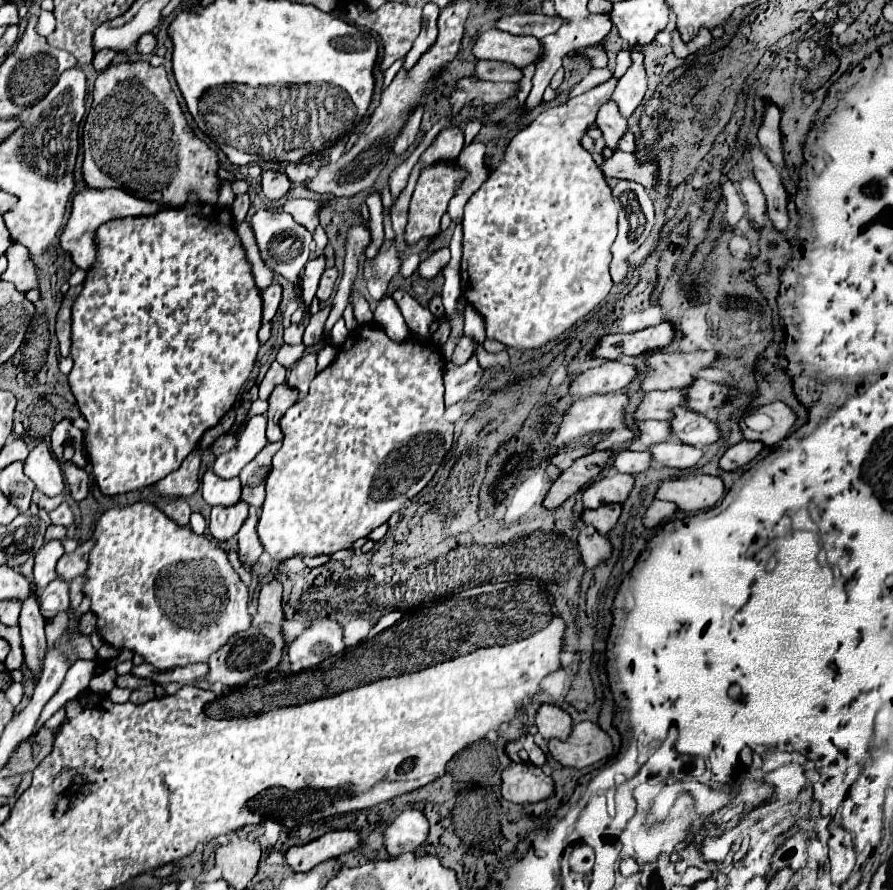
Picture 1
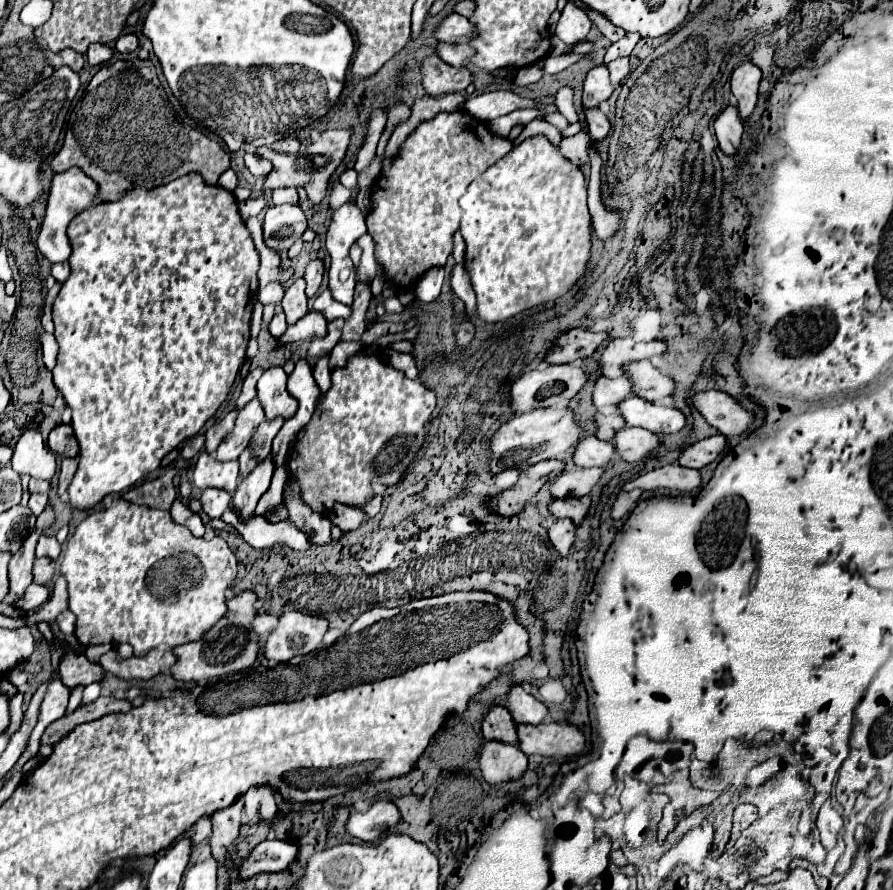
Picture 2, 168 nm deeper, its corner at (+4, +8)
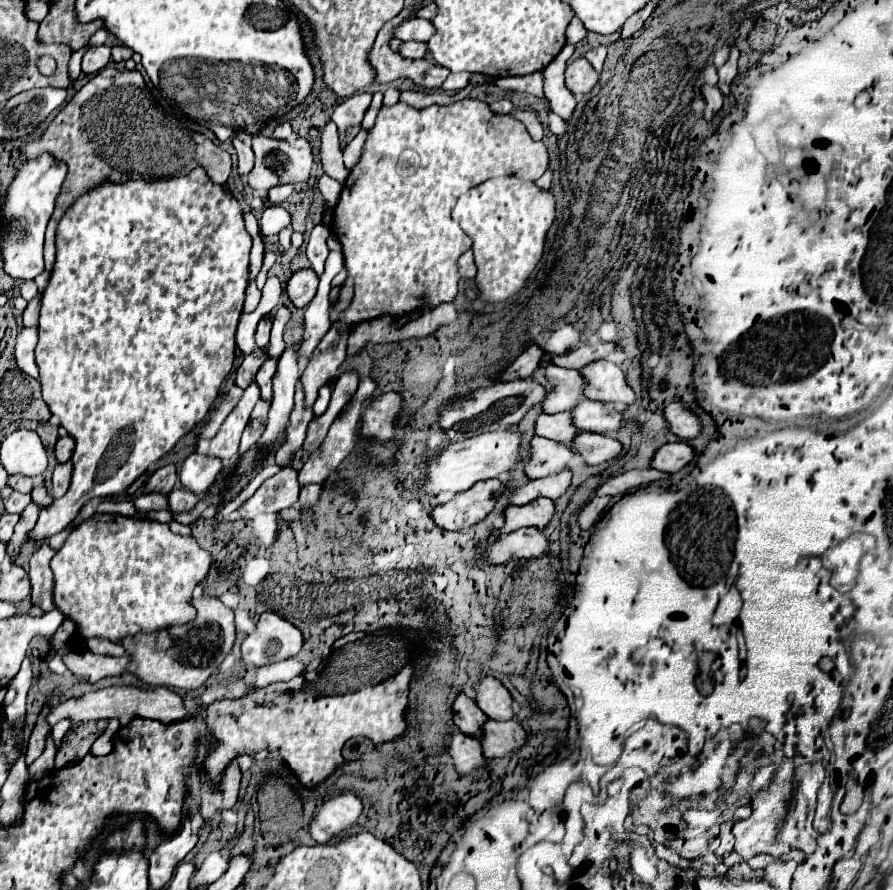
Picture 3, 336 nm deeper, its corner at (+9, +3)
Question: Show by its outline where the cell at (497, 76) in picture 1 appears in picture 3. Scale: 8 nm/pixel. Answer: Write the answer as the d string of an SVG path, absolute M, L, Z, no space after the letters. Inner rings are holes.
M403 42L399 54L405 58L425 58L429 54L429 46L423 42Z

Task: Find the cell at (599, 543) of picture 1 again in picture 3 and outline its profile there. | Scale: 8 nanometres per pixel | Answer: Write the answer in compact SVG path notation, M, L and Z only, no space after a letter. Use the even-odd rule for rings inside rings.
M529 526L511 532L509 536L495 542L487 552L491 564L507 562L509 558L545 558L549 554L549 540L541 528Z

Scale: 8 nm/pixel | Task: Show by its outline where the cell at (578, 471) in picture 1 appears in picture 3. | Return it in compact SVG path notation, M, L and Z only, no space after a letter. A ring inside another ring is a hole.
M501 480L477 482L471 490L437 506L431 516L435 518L435 524L445 530L465 530L485 520L497 502L497 496L503 496L505 492L507 484Z

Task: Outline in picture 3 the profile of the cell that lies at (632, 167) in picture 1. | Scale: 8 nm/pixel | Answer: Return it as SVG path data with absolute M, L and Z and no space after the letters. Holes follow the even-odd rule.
M465 98L463 102L455 102L451 106L437 106L435 104L435 106L423 108L423 110L413 110L411 106L407 106L403 102L397 102L391 108L383 106L377 120L375 120L375 126L369 130L369 138L367 138L367 144L365 144L365 154L359 160L359 164L351 170L351 174L349 174L345 186L343 186L339 204L335 206L333 230L335 230L337 238L343 244L343 258L345 258L345 266L349 270L349 278L341 286L337 302L333 302L331 308L329 308L331 310L331 322L337 320L339 328L345 328L345 326L351 326L351 324L357 324L357 322L363 322L363 320L371 320L371 318L379 318L379 316L385 316L385 314L399 316L401 322L403 322L405 316L409 316L411 312L417 312L423 306L435 306L439 302L451 302L457 294L457 280L459 280L457 258L465 250L471 248L471 238L467 238L467 234L451 218L451 208L453 208L455 200L459 198L459 194L467 192L471 186L477 186L479 182L485 182L485 180L489 180L493 176L501 176L501 174L517 174L517 176L527 178L527 180L537 180L539 176L543 176L543 172L547 168L549 168L549 150L547 150L547 146L543 142L535 142L527 134L527 130L521 122L513 120L509 114L499 116L499 114L491 112L489 104L485 104L481 100Z

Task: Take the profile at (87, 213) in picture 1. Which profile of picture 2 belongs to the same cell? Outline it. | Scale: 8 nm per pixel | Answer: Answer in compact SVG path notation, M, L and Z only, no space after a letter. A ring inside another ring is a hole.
M68 169L62 173L54 173L52 177L52 185L50 185L50 193L48 193L48 201L46 201L46 213L40 225L40 233L38 233L38 251L52 263L60 263L66 261L70 255L70 243L68 243L68 235L66 235L66 227L72 221L72 217L84 209L88 209L92 205L92 199L96 195L98 187L94 181L90 181L90 177L86 177L82 173L82 169Z

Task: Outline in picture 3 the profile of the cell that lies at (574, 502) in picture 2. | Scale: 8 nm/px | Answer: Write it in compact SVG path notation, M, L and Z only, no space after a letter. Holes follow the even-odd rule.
M537 498L527 506L509 506L505 510L505 526L501 530L495 530L495 534L507 534L523 526L545 528L549 526L553 514L555 514L555 502L549 498Z

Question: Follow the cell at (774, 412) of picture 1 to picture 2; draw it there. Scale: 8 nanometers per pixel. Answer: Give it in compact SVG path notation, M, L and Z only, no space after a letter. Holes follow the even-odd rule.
M700 391L692 395L692 405L704 415L708 425L718 429L720 435L740 435L752 423L752 415L742 405L720 391Z

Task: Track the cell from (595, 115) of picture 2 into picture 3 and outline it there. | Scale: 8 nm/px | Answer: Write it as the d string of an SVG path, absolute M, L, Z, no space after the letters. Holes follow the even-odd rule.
M565 44L563 50L557 54L557 58L543 70L543 76L545 76L545 86L543 86L545 88L545 96L551 102L551 110L557 116L561 116L563 120L571 120L573 112L575 112L575 106L577 106L577 100L567 90L565 78L563 78L565 62L569 60L571 54L573 54L573 46Z

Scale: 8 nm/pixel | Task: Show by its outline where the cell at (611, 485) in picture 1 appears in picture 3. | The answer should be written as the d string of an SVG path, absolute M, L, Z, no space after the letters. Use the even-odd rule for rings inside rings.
M565 470L561 474L551 474L551 476L545 476L539 480L531 480L527 486L523 486L511 494L511 502L517 506L525 506L527 502L531 502L539 496L557 500L559 496L563 496L569 490L571 480L573 480L573 472L569 472L569 470Z

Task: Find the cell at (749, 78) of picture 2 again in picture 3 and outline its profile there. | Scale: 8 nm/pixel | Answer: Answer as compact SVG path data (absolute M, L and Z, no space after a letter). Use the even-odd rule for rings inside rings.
M731 48L731 56L729 56L727 64L721 66L717 72L719 72L719 90L725 96L729 96L731 94L731 84L739 76L739 50L737 48Z

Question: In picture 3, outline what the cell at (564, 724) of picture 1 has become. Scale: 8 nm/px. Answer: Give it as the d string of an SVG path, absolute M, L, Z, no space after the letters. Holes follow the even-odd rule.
M485 676L477 686L477 704L491 720L511 720L517 716L511 692L493 676Z

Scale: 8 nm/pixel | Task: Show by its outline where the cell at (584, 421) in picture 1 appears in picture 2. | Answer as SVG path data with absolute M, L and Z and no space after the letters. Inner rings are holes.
M536 409L502 423L488 439L488 449L492 453L490 473L502 473L506 469L520 469L524 465L534 465L546 459L566 457L572 447L580 441L582 429L580 423L574 421L570 409Z

